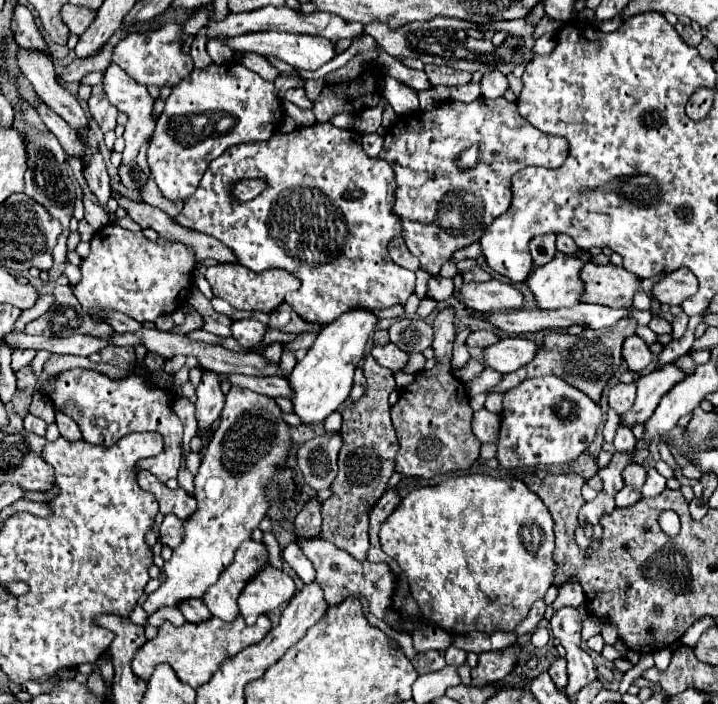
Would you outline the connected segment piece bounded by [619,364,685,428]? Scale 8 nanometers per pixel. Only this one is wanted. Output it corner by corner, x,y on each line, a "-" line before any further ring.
665,364
661,370
653,370
647,376
641,376
637,380
637,398
631,410
619,416
619,424
633,428
635,424
645,424
651,414
655,412
659,398
667,394
677,382
681,382
685,374
675,368
675,364

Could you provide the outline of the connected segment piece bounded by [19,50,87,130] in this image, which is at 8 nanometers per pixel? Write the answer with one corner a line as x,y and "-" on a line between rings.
19,50
19,66
23,76
33,84
37,96
71,128
87,128
85,112
81,110
77,98
69,94
55,78
55,68
49,56
31,54
31,50

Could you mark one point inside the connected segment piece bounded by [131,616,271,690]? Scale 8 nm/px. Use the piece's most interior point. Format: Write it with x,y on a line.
195,651

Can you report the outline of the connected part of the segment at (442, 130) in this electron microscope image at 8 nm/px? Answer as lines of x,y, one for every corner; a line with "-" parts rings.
477,98
475,102
445,102
429,112
397,118
385,134
379,158
387,160
395,172
395,204
393,214
401,220
403,238
413,256
421,260
421,270
437,276
441,266
453,256
455,250
465,248
481,238
485,228
505,214
511,206
511,178
527,166
559,168
569,152
565,138
547,136
535,130
525,118
519,116
517,104
505,98

